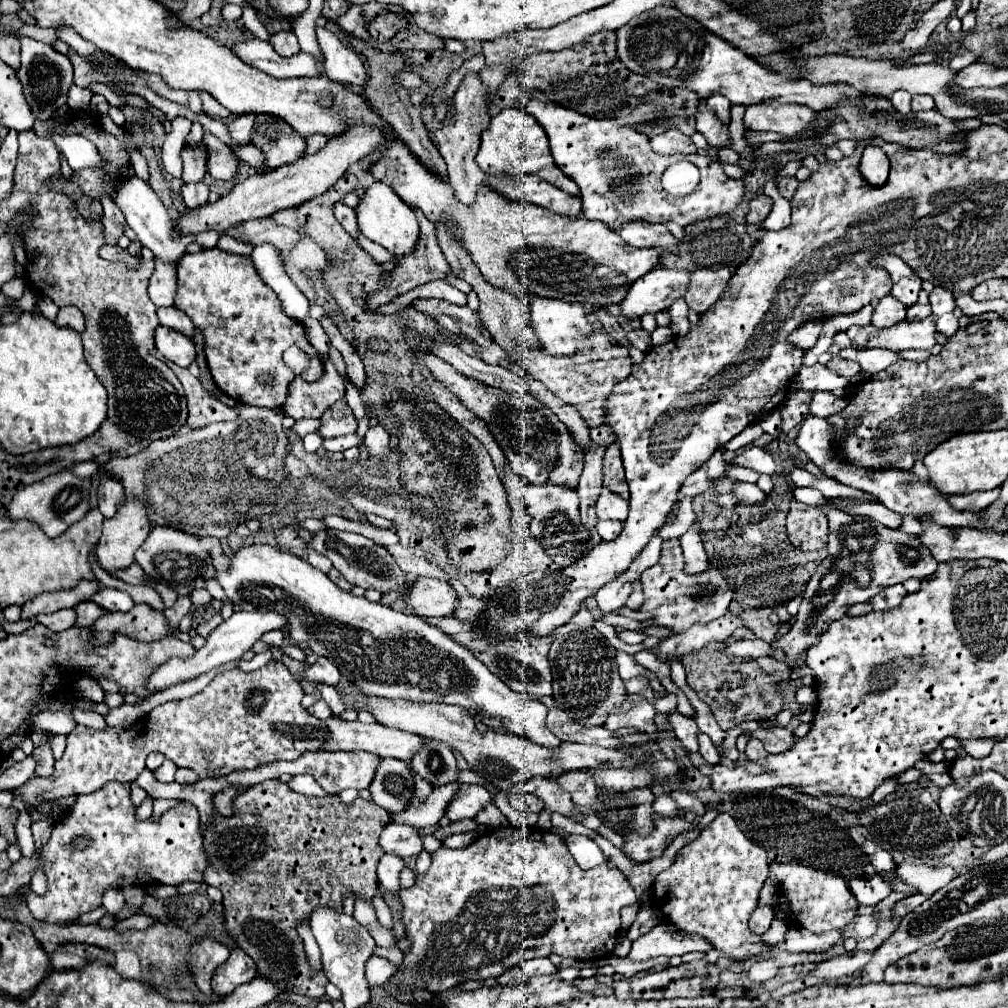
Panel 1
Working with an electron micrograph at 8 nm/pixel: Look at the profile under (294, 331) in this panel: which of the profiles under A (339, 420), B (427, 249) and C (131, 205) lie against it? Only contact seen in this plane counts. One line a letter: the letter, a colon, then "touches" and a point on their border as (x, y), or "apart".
A: apart
B: apart
C: touches (208, 248)

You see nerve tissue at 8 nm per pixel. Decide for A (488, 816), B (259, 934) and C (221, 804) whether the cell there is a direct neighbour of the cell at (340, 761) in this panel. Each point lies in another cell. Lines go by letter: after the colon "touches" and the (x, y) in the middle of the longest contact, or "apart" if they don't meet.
A: apart
B: touches (263, 782)
C: touches (230, 785)

